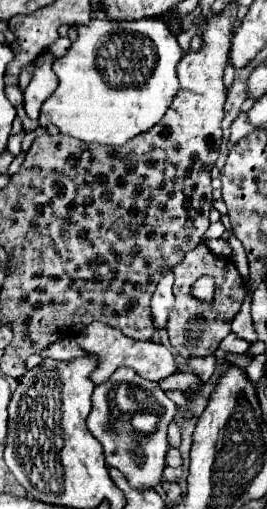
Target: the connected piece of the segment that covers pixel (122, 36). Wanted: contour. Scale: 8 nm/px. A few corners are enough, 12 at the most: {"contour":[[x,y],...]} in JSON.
{"contour":[[155,18],[77,24],[39,124],[123,146],[179,88]]}

